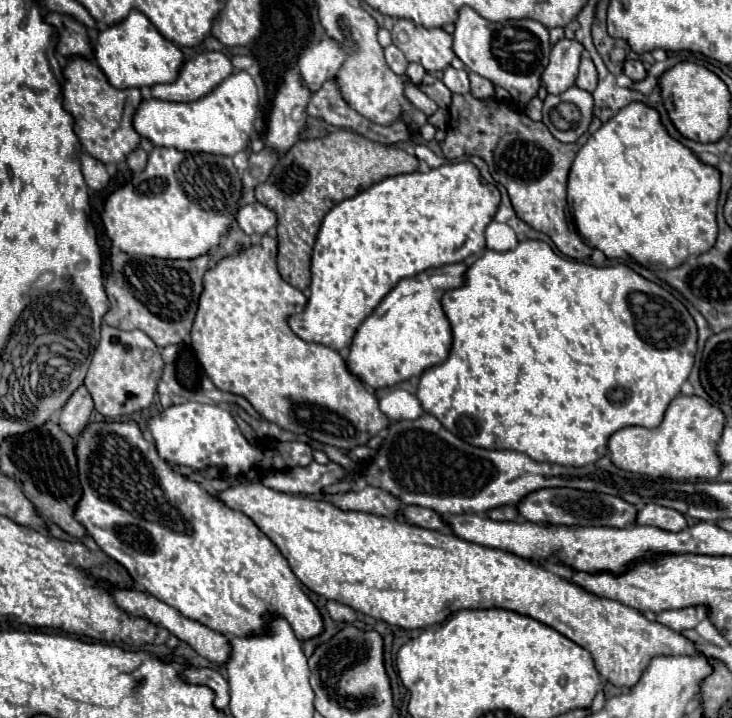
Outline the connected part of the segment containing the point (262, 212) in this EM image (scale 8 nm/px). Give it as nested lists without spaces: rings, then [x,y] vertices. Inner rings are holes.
[[[252,203],[252,205],[242,205],[240,207],[240,211],[236,215],[236,221],[246,235],[252,235],[252,233],[264,235],[270,227],[276,225],[276,215],[266,205]]]

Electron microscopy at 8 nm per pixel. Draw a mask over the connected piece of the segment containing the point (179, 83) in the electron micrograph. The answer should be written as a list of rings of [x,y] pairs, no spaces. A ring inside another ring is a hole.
[[[204,51],[184,61],[174,83],[154,85],[152,95],[162,101],[196,101],[226,79],[232,69],[234,67],[224,53]]]

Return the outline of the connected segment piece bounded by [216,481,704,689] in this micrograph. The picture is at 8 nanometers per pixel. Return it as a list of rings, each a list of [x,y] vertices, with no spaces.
[[[254,481],[254,483],[240,483],[240,485],[234,485],[234,487],[228,487],[224,491],[220,491],[216,495],[226,507],[230,509],[236,509],[236,511],[242,511],[244,515],[248,515],[264,535],[268,535],[268,539],[280,549],[280,553],[288,559],[294,575],[314,593],[326,597],[326,599],[332,599],[332,601],[338,601],[342,605],[348,605],[352,607],[354,611],[360,611],[364,615],[370,615],[374,619],[382,619],[390,625],[398,625],[398,627],[404,627],[404,629],[422,629],[422,627],[430,627],[430,625],[436,625],[436,623],[442,623],[446,621],[454,611],[460,611],[460,609],[506,609],[506,611],[514,611],[514,613],[520,613],[520,615],[528,615],[548,627],[552,627],[554,631],[562,633],[564,637],[568,637],[570,641],[574,641],[576,645],[584,647],[594,663],[596,663],[596,669],[600,675],[604,675],[606,681],[610,681],[612,685],[616,687],[628,687],[632,689],[632,685],[636,685],[636,681],[642,677],[644,669],[650,665],[650,661],[654,657],[660,657],[660,655],[704,655],[696,649],[694,641],[686,639],[684,635],[668,629],[666,625],[660,625],[656,621],[650,621],[646,619],[640,611],[628,607],[628,605],[622,605],[618,601],[612,601],[612,599],[600,599],[580,587],[576,587],[574,583],[546,571],[544,567],[540,565],[534,565],[522,557],[516,557],[514,553],[510,551],[502,551],[502,549],[492,549],[492,547],[484,547],[484,545],[478,545],[478,543],[470,543],[470,541],[464,541],[464,539],[458,539],[456,535],[450,535],[450,533],[438,533],[438,531],[430,531],[430,529],[422,529],[422,527],[414,527],[414,525],[408,525],[404,521],[398,521],[398,519],[388,519],[388,517],[378,517],[378,515],[370,515],[370,513],[356,513],[356,511],[340,511],[336,509],[332,503],[328,501],[316,501],[316,499],[308,499],[308,497],[298,497],[298,495],[290,495],[290,493],[280,493],[280,491],[274,491],[274,489],[268,489],[266,485],[262,485],[260,481]]]

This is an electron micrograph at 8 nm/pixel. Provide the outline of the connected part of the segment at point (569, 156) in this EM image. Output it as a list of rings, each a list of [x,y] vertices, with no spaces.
[[[470,93],[454,95],[450,105],[448,131],[442,143],[442,153],[448,161],[464,155],[482,157],[494,181],[506,187],[516,215],[536,231],[546,233],[554,241],[560,253],[576,261],[584,261],[590,257],[592,249],[580,239],[576,229],[568,227],[566,179],[578,149],[600,125],[602,121],[594,117],[588,133],[582,135],[576,143],[560,143],[552,137],[552,133],[544,123],[530,121],[522,111],[512,109],[510,103],[498,101],[498,99],[482,101],[472,97]]]

